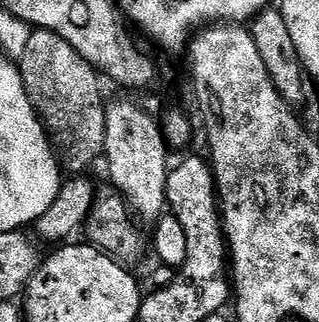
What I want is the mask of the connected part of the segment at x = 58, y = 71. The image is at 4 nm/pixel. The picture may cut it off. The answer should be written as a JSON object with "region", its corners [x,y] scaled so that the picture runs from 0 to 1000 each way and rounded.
{"region":[[[119,90],[100,93],[91,127],[78,127],[72,168],[56,174],[53,205],[72,261],[78,289],[103,326],[113,357],[119,357],[135,398],[147,404],[147,429],[160,435],[160,463],[172,472],[172,491],[182,494],[188,522],[210,537],[260,537],[270,519],[285,519],[298,503],[313,503],[323,481],[323,453],[329,450],[329,304],[310,286],[310,258],[317,236],[307,220],[292,217],[279,189],[216,140],[179,102],[154,102]]]}

